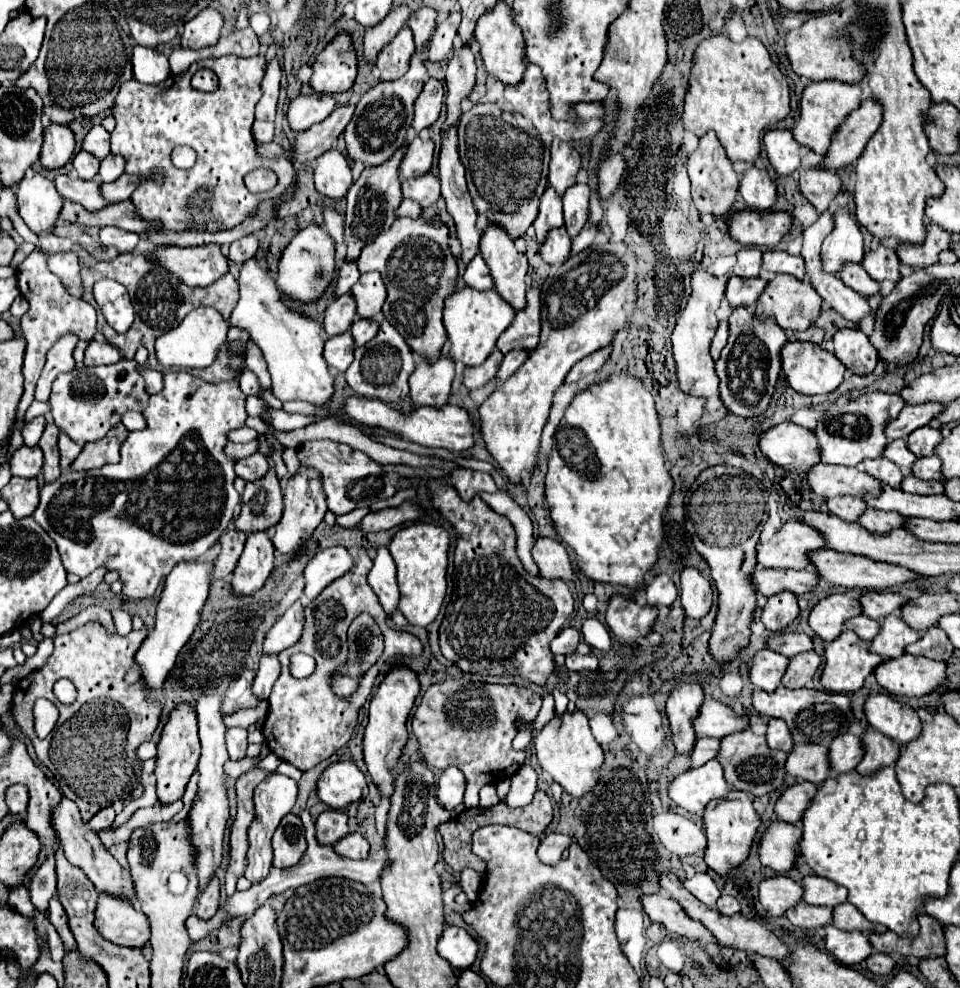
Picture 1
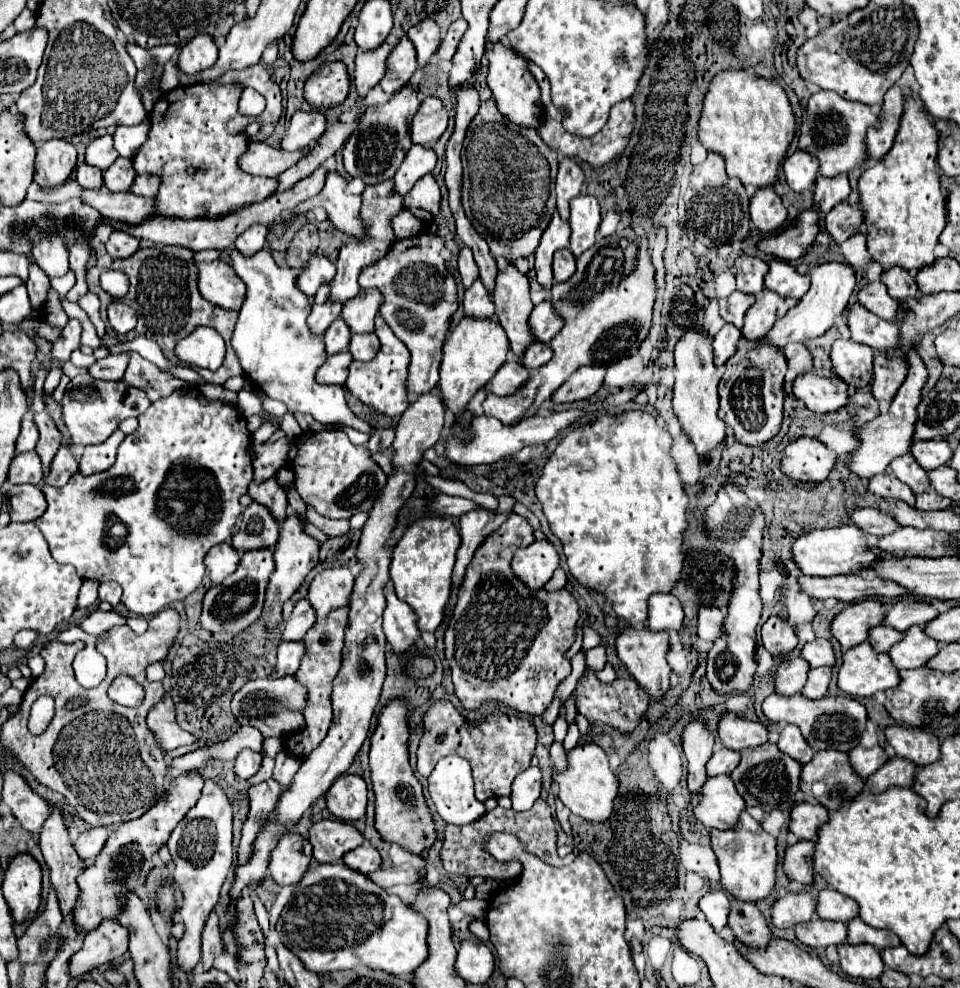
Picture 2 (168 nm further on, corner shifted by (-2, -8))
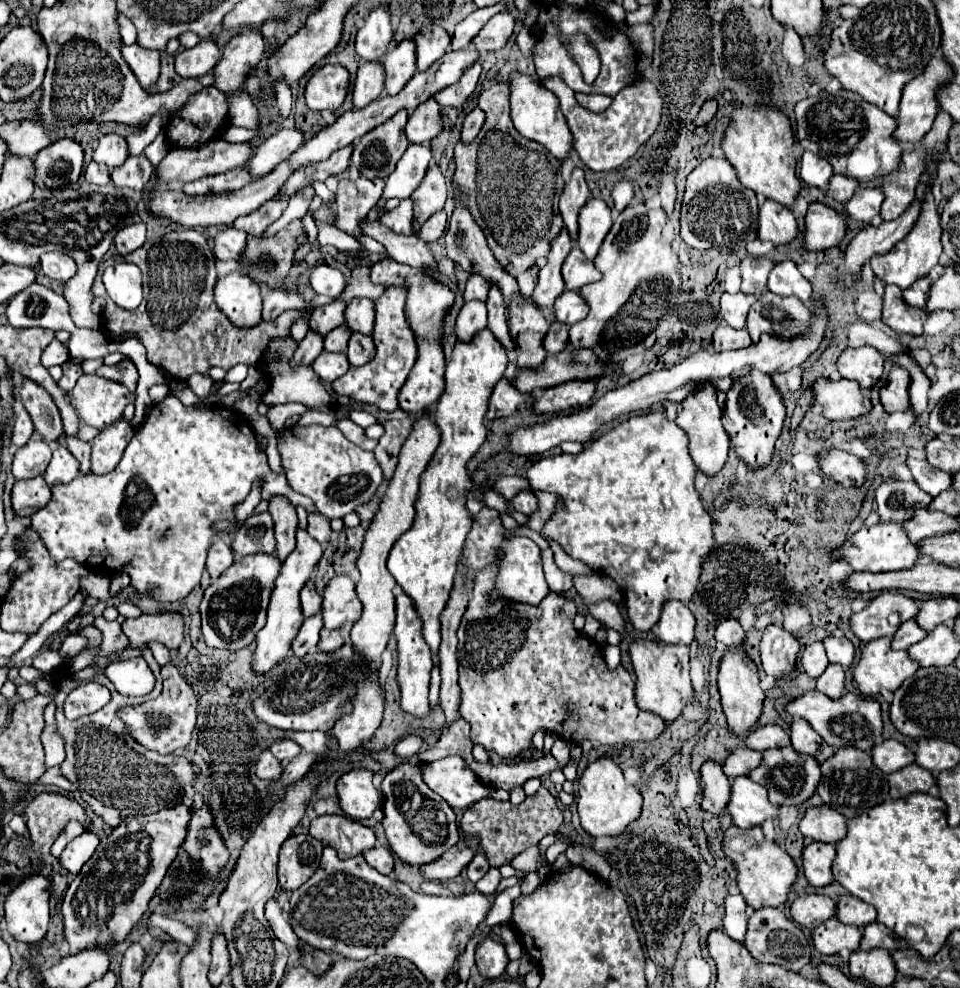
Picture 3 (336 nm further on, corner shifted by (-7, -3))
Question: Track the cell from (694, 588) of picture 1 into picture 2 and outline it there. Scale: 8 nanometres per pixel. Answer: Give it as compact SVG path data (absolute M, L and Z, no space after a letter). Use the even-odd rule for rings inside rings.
M701 606L697 612L697 634L703 640L717 640L721 636L721 626L723 626L725 614L717 606Z

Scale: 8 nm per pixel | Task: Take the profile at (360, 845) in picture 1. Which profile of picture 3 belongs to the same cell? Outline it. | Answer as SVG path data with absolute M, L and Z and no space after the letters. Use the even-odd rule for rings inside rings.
M374 847L374 849L368 849L364 853L364 859L368 861L368 865L372 865L376 871L380 871L382 875L390 875L392 867L394 867L394 857L388 849L384 847Z

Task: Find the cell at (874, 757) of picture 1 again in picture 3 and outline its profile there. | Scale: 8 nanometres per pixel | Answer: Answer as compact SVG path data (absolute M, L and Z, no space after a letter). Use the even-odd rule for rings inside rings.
M916 763L900 769L898 773L888 775L888 783L892 799L900 799L910 793L928 793L936 785L932 773L918 767Z

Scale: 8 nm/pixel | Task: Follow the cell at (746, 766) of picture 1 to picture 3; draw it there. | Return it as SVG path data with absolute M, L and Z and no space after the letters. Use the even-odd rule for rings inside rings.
M792 747L784 749L768 749L764 751L762 765L750 773L752 781L758 781L760 785L766 785L770 801L776 805L800 805L806 799L810 799L818 787L820 781L820 765L810 755L802 755L794 751Z

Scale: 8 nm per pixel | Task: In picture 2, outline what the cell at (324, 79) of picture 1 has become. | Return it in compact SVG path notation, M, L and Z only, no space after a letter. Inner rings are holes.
M331 62L317 68L305 82L305 100L317 108L341 104L349 94L349 74L343 62Z

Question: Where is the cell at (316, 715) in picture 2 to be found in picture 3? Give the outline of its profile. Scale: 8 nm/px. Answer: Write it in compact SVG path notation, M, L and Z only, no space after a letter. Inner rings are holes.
M334 629L334 631L326 633L326 635L320 639L318 649L330 653L330 651L336 651L340 645L344 645L344 641L342 641L342 637L340 637L340 629Z

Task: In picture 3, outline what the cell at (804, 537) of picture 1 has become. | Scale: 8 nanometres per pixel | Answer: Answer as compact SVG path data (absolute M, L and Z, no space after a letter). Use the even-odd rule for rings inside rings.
M886 523L886 525L862 527L834 555L836 557L844 557L844 561L850 563L854 571L870 571L870 573L902 571L902 569L910 569L910 567L914 567L918 563L918 559L920 559L920 545L910 541L906 537L906 531L900 525Z

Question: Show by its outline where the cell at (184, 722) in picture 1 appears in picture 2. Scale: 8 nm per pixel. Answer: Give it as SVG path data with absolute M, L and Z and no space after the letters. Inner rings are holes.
M191 770L191 772L185 772L177 778L173 778L169 790L165 790L165 798L161 798L161 802L157 802L157 806L147 810L141 818L123 824L115 834L109 836L103 852L95 858L95 864L85 868L85 872L77 878L81 896L73 910L73 916L75 916L75 924L79 928L89 932L89 930L97 928L101 924L101 920L117 918L117 914L121 912L117 894L121 892L123 886L137 890L145 884L145 876L153 868L151 856L169 840L169 834L179 824L179 820L185 816L185 812L197 804L201 788L203 788L203 778L197 770Z

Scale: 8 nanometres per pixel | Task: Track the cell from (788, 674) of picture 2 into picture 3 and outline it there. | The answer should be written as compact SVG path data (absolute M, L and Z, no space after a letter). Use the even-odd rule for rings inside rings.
M820 641L808 645L806 651L802 653L802 667L810 677L820 677L828 665L830 665L830 661L828 661L824 645Z

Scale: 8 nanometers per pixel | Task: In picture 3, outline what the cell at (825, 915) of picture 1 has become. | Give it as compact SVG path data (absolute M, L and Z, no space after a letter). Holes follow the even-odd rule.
M832 917L812 931L812 939L822 955L838 955L842 949L856 951L860 947L862 929L856 925L844 925Z

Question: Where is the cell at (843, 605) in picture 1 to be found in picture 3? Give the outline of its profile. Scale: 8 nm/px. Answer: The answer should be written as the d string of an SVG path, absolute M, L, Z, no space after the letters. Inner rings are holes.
M884 591L872 599L864 611L852 615L850 629L864 643L878 637L894 637L898 625L914 619L918 615L918 609L920 603L916 599L904 593Z

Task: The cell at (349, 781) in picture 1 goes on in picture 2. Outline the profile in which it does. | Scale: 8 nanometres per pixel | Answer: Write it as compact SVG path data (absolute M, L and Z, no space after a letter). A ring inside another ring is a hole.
M339 776L325 794L327 808L339 820L357 820L365 816L367 784L361 776Z

